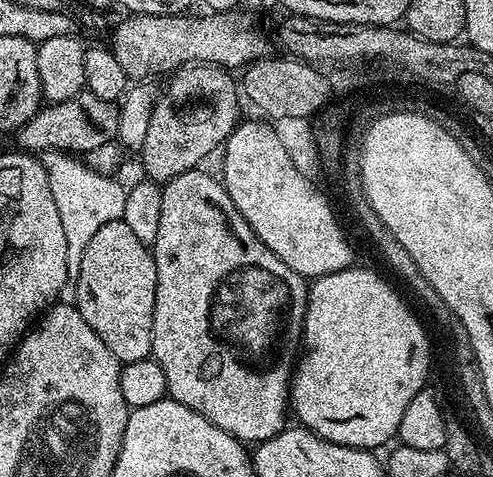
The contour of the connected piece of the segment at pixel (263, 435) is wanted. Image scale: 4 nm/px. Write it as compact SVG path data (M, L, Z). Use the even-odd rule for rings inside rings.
M197 167L170 179L161 188L162 211L158 219L158 239L150 248L156 260L158 271L158 287L154 299L154 323L152 324L151 356L162 367L162 375L166 375L167 396L173 401L182 403L202 415L210 423L214 423L222 431L238 438L242 443L259 443L269 441L286 427L284 416L290 413L290 378L294 373L294 362L298 357L298 346L302 341L304 329L304 311L308 306L309 286L305 278L296 273L282 259L278 259L258 239L258 235L242 219L242 215L234 207L230 195L224 190L223 180L219 176L211 177Z

